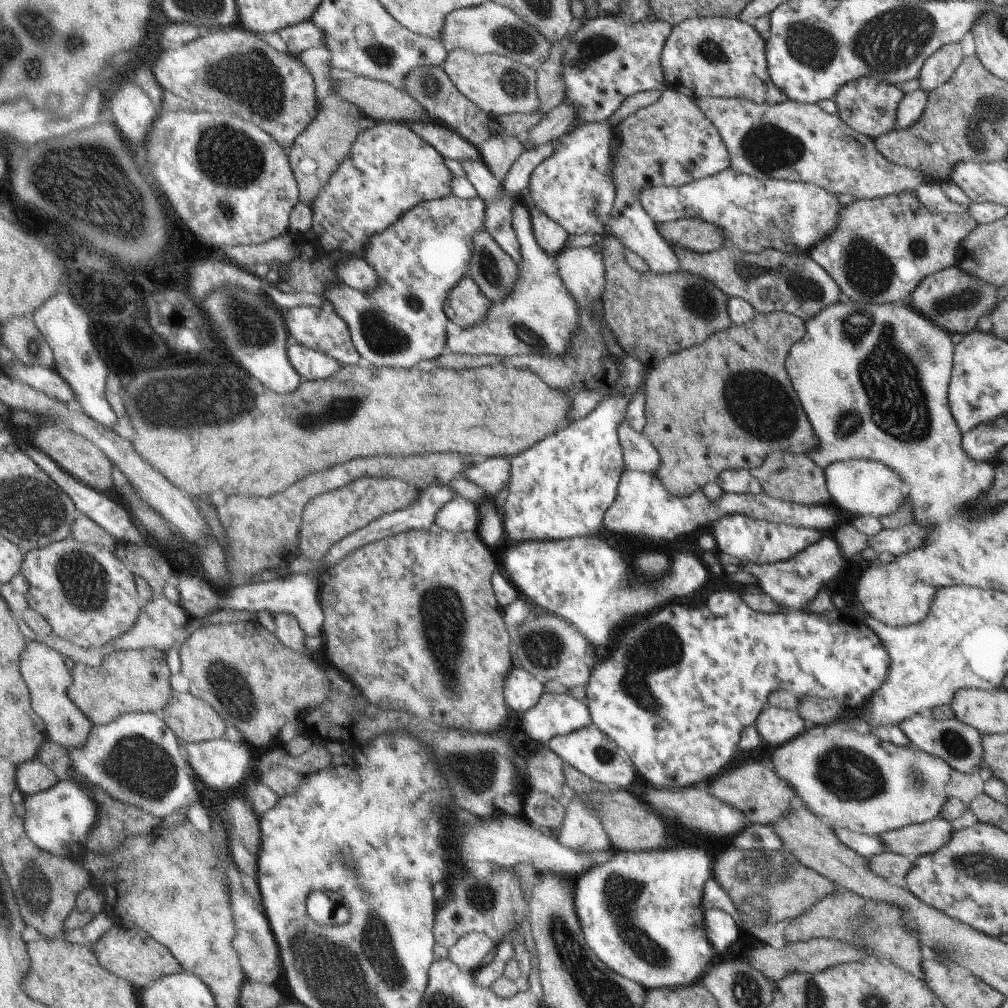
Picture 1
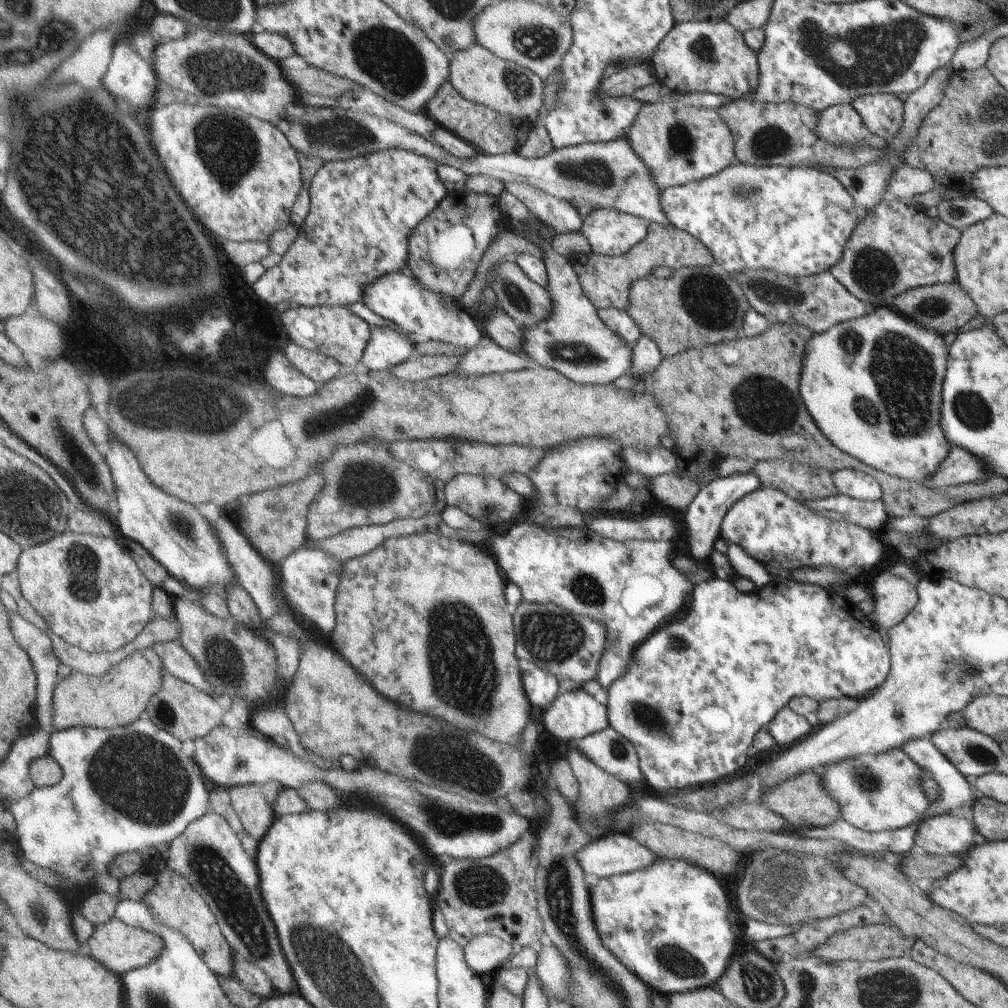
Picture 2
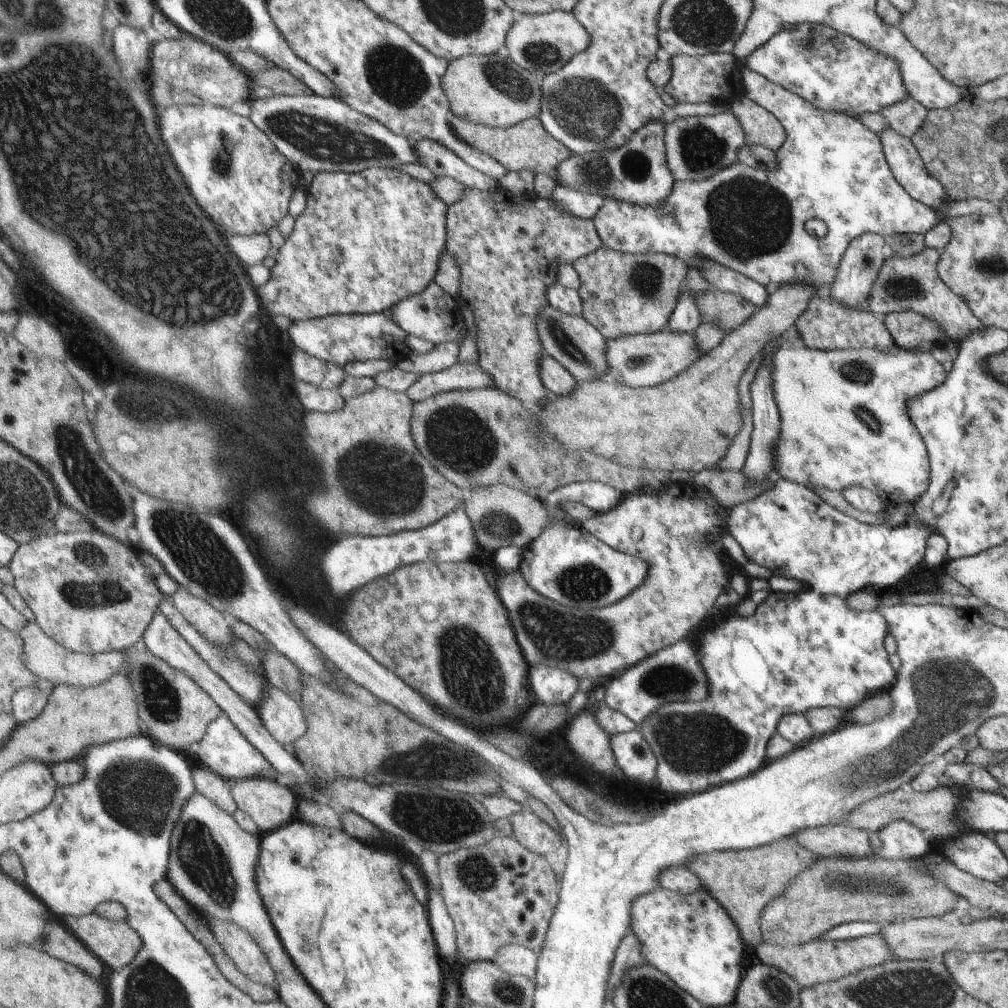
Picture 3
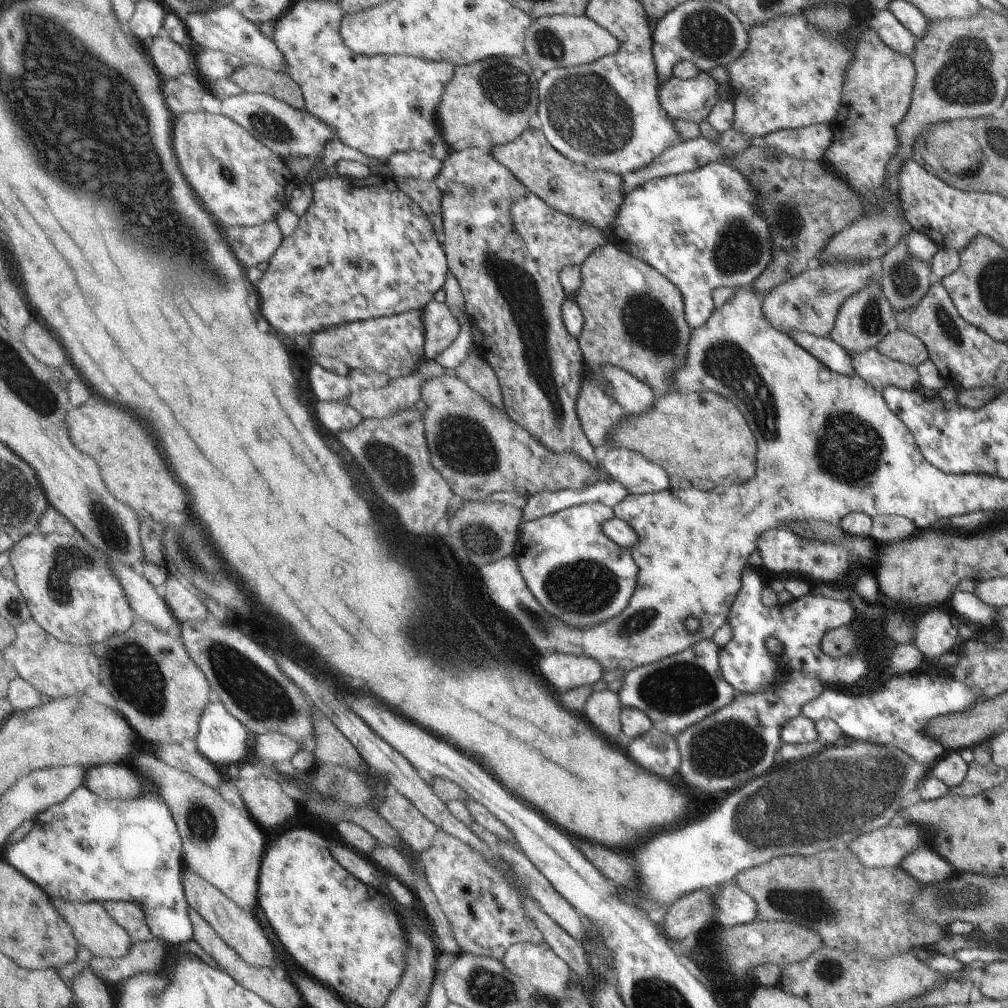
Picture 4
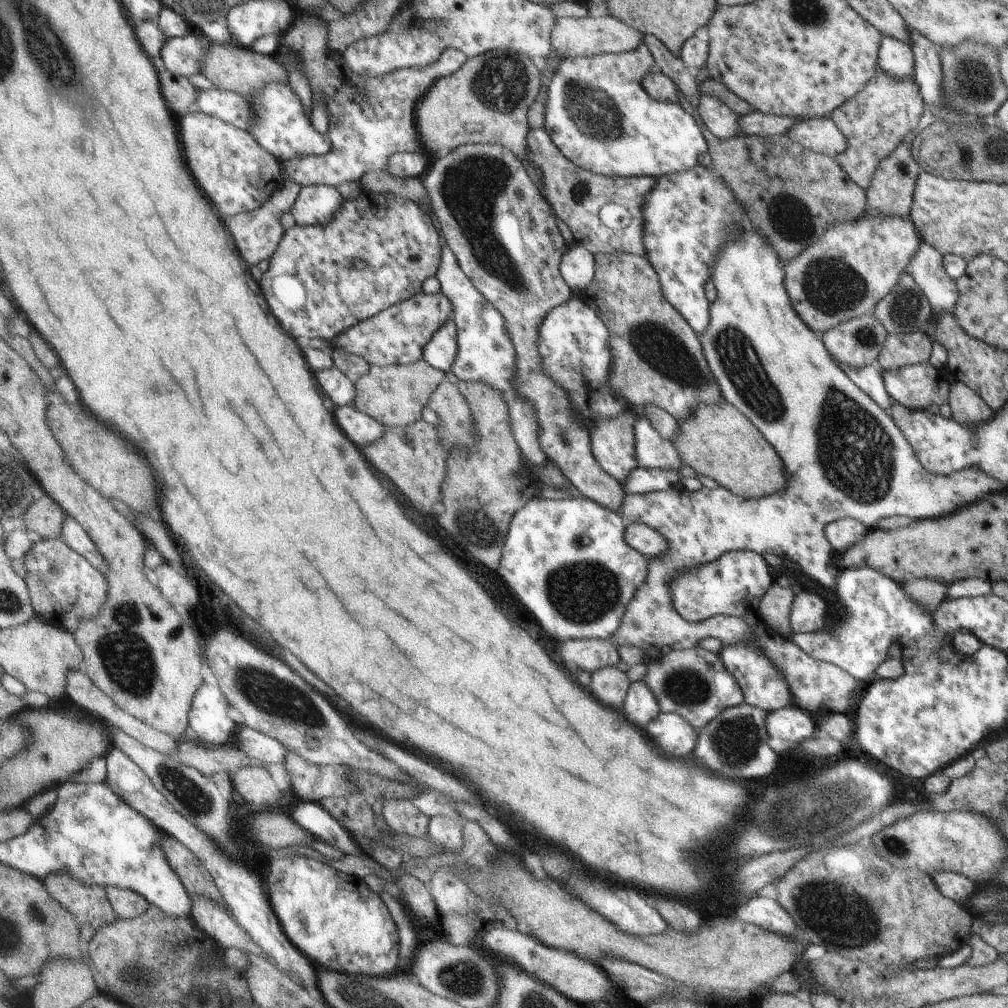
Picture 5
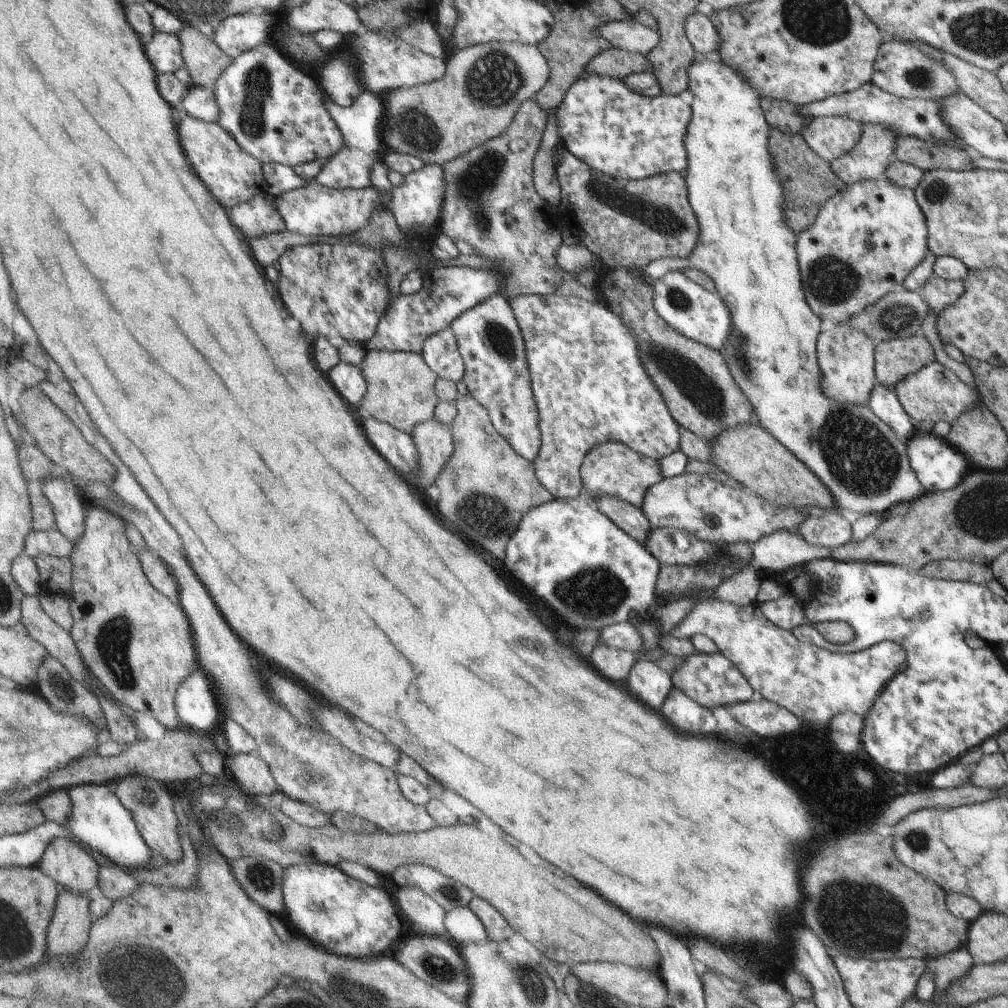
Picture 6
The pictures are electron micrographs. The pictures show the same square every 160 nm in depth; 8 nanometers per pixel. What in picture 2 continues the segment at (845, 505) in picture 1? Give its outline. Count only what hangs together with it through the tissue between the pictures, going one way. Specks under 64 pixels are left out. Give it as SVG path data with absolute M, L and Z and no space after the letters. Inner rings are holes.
M841 469L832 473L832 481L836 491L858 501L879 501L883 495L883 487L861 470Z

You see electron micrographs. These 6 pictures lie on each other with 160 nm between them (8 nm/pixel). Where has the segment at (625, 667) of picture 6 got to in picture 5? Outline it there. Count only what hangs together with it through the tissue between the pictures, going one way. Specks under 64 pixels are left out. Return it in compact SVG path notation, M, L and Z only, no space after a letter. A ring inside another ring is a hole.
M610 666L597 670L591 676L589 692L593 692L593 696L597 696L597 700L601 700L601 704L605 704L607 708L621 710L621 702L628 686L625 673Z

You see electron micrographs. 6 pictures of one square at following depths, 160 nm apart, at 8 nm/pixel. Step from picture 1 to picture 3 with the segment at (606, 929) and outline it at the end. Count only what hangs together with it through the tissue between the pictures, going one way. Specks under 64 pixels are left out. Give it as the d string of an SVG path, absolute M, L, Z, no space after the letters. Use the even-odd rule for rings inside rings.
M661 888L653 894L641 894L637 902L633 900L633 904L629 934L638 941L643 964L653 965L704 1006L735 1006L737 986L742 976L739 964L743 958L741 936L727 911L710 891L682 895Z

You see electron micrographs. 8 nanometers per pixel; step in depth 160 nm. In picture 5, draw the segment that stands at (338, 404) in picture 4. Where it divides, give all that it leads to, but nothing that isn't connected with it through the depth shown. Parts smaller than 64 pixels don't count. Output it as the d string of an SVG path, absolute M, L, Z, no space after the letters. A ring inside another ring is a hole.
M346 404L337 408L337 422L345 428L345 434L351 436L355 444L367 444L375 438L380 438L384 429L376 420L359 412L353 404Z

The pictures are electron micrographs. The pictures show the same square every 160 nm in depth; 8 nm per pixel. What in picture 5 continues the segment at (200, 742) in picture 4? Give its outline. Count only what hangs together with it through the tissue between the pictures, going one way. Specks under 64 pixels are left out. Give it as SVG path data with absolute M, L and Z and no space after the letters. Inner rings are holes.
M204 683L190 712L192 736L205 746L218 747L227 744L239 729L240 722L225 693L217 685Z

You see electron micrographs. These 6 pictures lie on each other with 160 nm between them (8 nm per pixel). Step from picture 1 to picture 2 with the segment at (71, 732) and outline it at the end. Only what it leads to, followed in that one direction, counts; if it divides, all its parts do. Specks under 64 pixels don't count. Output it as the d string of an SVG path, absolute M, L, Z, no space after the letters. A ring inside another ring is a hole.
M17 612L11 614L13 630L17 632L17 640L21 640L21 648L29 652L29 658L32 661L33 668L37 675L37 698L36 698L36 715L38 716L39 726L45 729L49 734L57 731L58 728L54 723L54 692L64 675L64 667L59 661L59 657L53 652L53 642L51 637L47 636L45 629L39 628L36 624L29 622Z

